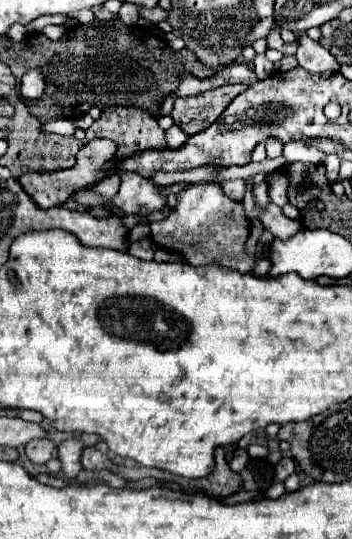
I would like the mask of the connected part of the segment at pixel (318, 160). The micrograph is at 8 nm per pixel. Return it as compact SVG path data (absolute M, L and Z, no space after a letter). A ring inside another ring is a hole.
M304 140L284 144L282 156L284 156L288 162L314 162L314 164L322 164L324 158L326 158L324 152L308 146Z

